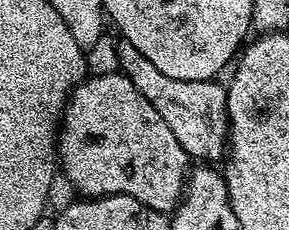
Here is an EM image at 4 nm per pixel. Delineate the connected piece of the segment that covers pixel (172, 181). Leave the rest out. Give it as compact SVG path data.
M113 71L102 72L99 76L87 75L81 82L75 84L73 92L70 93L70 99L66 101L66 107L62 110L60 127L56 133L56 160L60 165L61 175L63 172L70 179L71 186L83 197L131 196L152 210L163 214L173 213L181 201L188 179L188 167L186 168L186 163L188 163L187 154L180 146L180 142L176 142L176 134L172 134L172 130L168 130L168 122L164 122L164 118L160 118L160 114L156 114L152 102L148 102L148 98L144 98L144 94L140 94L140 90L136 90L136 86L132 86L130 79L127 76L123 76L121 71Z

